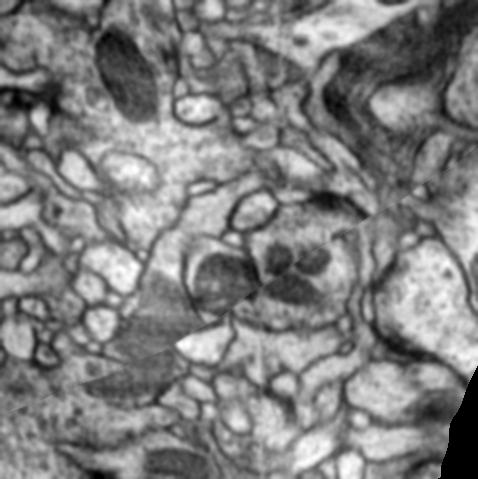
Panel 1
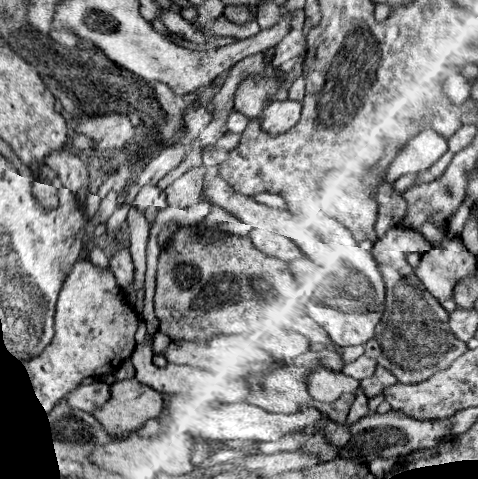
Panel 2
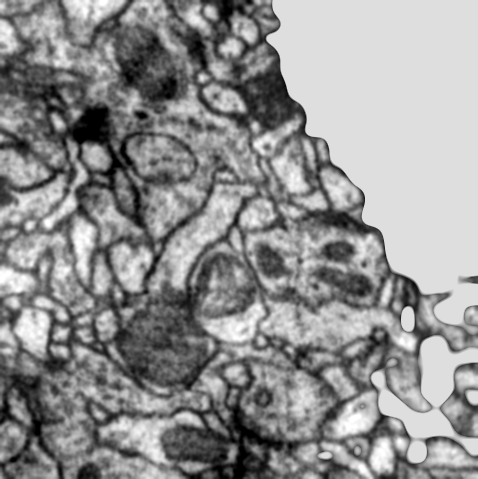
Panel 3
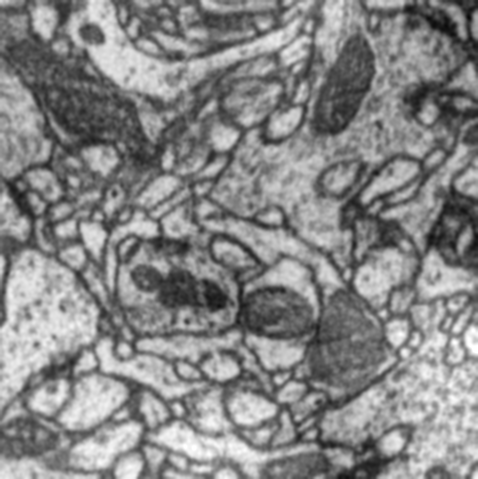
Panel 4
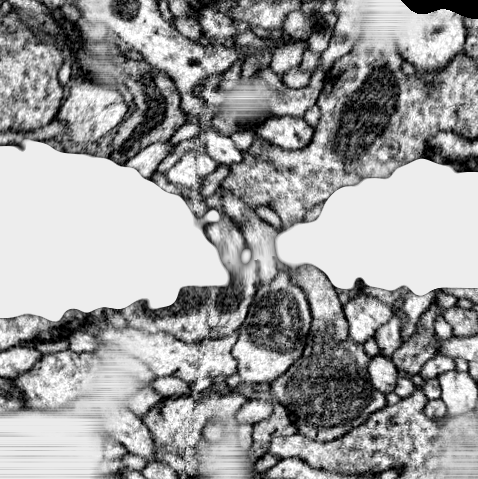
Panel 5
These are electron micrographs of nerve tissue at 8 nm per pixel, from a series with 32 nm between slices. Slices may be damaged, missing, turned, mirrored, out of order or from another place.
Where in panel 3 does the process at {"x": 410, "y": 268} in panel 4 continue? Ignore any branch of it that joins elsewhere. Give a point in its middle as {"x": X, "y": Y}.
{"x": 131, "y": 264}

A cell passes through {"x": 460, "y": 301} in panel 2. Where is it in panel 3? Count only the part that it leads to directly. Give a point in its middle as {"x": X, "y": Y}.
{"x": 102, "y": 280}

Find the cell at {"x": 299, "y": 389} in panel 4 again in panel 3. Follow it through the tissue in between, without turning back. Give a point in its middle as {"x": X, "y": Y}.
{"x": 235, "y": 374}

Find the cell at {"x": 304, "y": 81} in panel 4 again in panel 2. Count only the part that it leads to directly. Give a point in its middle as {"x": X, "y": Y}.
{"x": 297, "y": 91}

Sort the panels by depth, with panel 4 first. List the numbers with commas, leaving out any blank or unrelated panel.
4, 2, 1, 5, 3

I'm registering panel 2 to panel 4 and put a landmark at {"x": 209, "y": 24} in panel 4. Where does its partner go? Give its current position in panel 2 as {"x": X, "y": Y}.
{"x": 226, "y": 17}

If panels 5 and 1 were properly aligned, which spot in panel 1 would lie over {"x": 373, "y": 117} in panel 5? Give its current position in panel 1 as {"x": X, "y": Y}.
{"x": 118, "y": 75}

